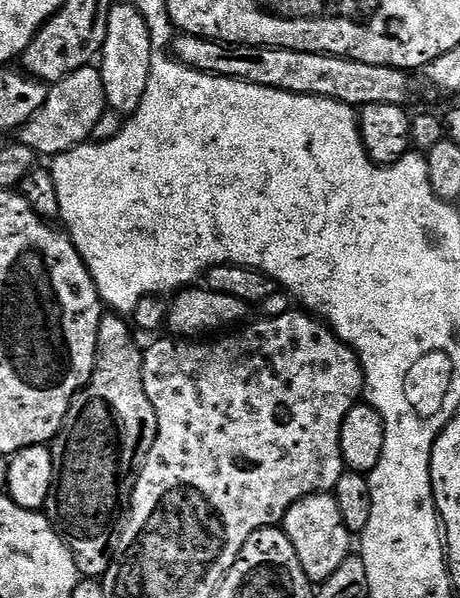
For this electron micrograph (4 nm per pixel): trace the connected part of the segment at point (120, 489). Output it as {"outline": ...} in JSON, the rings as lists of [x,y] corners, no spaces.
{"outline":[[[105,315],[99,320],[93,375],[76,393],[59,434],[49,445],[53,459],[53,483],[45,512],[51,526],[71,548],[83,579],[102,579],[109,571],[115,542],[119,539],[121,518],[130,506],[135,479],[149,455],[149,447],[153,447],[153,439],[157,439],[157,415],[153,411],[153,403],[149,403],[149,395],[145,395],[143,349],[135,342],[136,334],[132,326],[123,321],[126,320],[119,315]]]}

